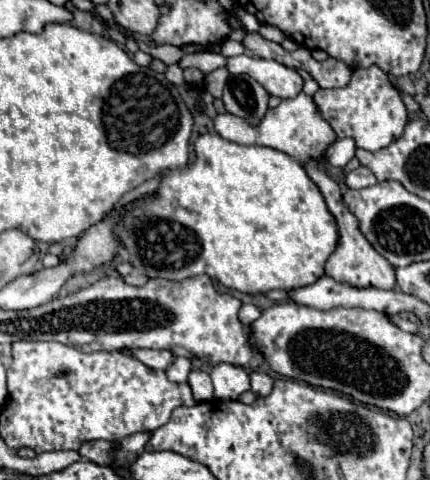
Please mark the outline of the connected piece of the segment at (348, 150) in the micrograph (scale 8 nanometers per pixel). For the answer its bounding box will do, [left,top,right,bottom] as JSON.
[327,138,355,168]

